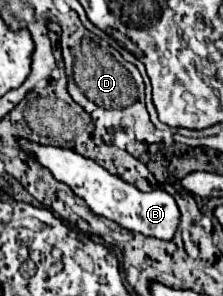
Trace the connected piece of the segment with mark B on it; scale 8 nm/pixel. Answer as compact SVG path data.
M18 137L16 141L18 141L18 147L28 157L38 159L38 163L42 167L46 167L54 175L54 179L66 183L76 195L80 195L96 215L112 219L118 225L122 225L130 231L148 235L148 237L158 237L158 239L172 239L174 237L174 231L176 231L176 225L178 225L178 219L180 219L180 211L178 211L178 205L176 205L174 197L168 195L166 191L154 189L154 191L142 193L134 185L124 183L116 175L110 175L98 163L94 163L92 159L82 157L80 153L76 153L72 149L38 145L38 143L34 143L30 139L24 139L24 137Z

